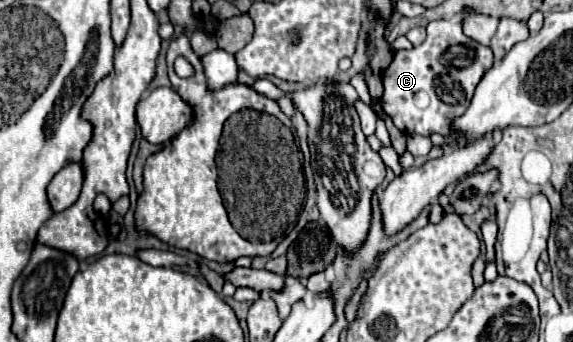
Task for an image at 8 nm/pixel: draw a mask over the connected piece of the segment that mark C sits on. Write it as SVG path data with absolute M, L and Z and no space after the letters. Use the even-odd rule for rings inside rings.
M431 21L427 25L427 39L413 47L411 51L397 51L393 57L393 63L385 69L383 73L383 85L385 93L381 97L381 105L385 113L393 119L395 127L407 135L463 135L461 131L453 129L453 119L461 117L465 109L469 107L469 101L473 97L473 91L481 77L485 75L487 69L493 65L493 51L487 45L481 45L473 39L469 39L463 33L463 23L459 21ZM437 75L451 75L455 83L459 83L463 97L459 103L465 101L467 95L467 105L447 105L443 103L437 93L433 91L435 87L435 77Z

